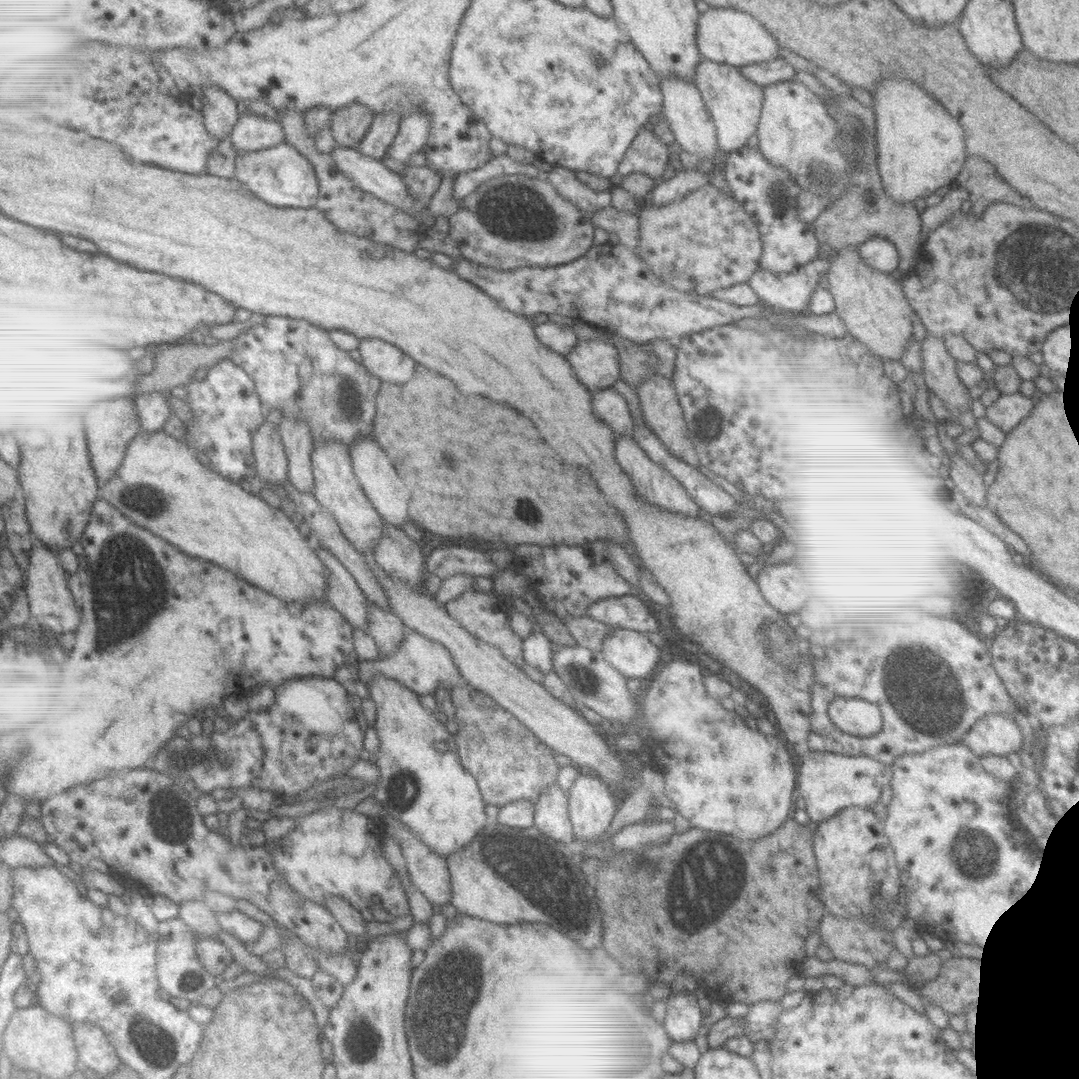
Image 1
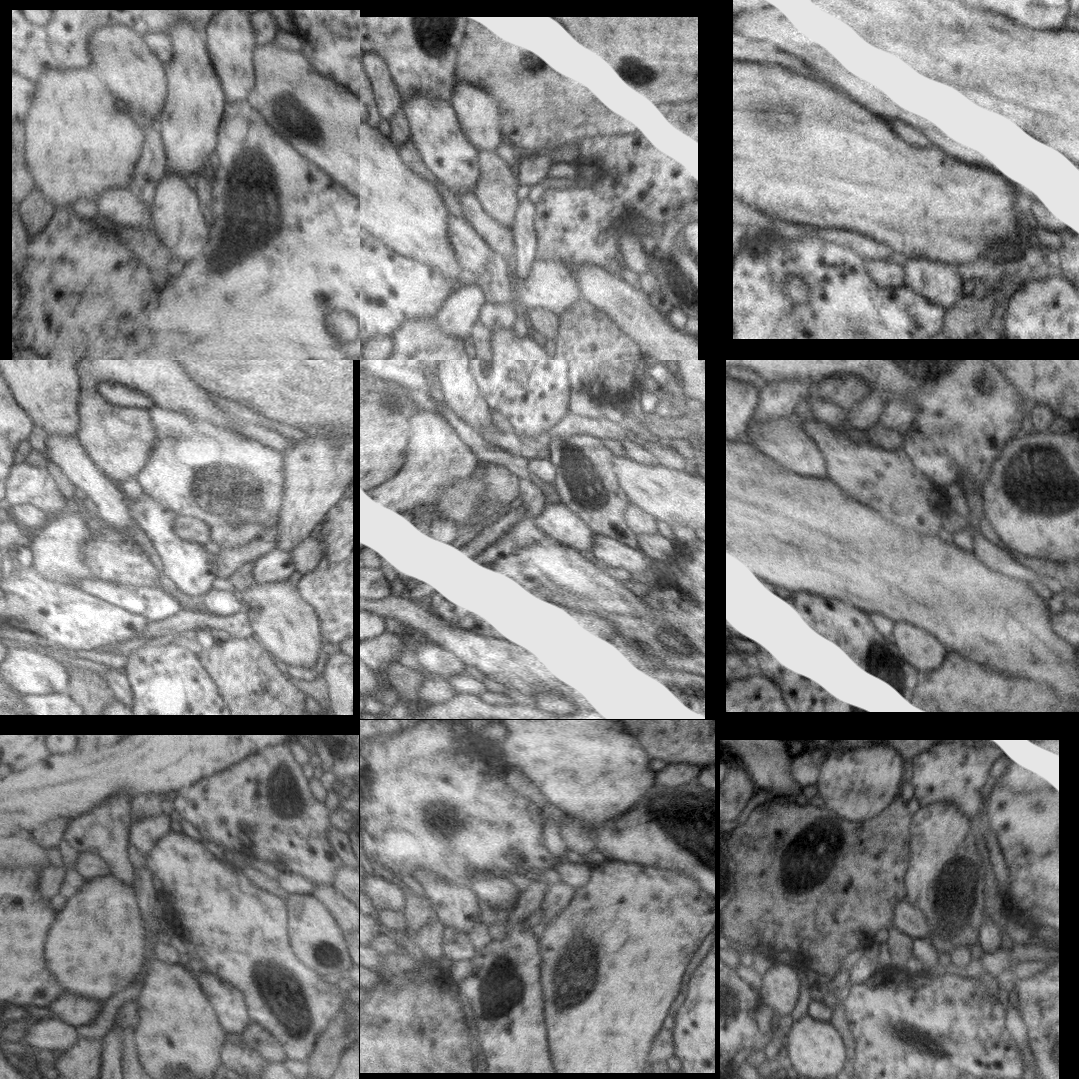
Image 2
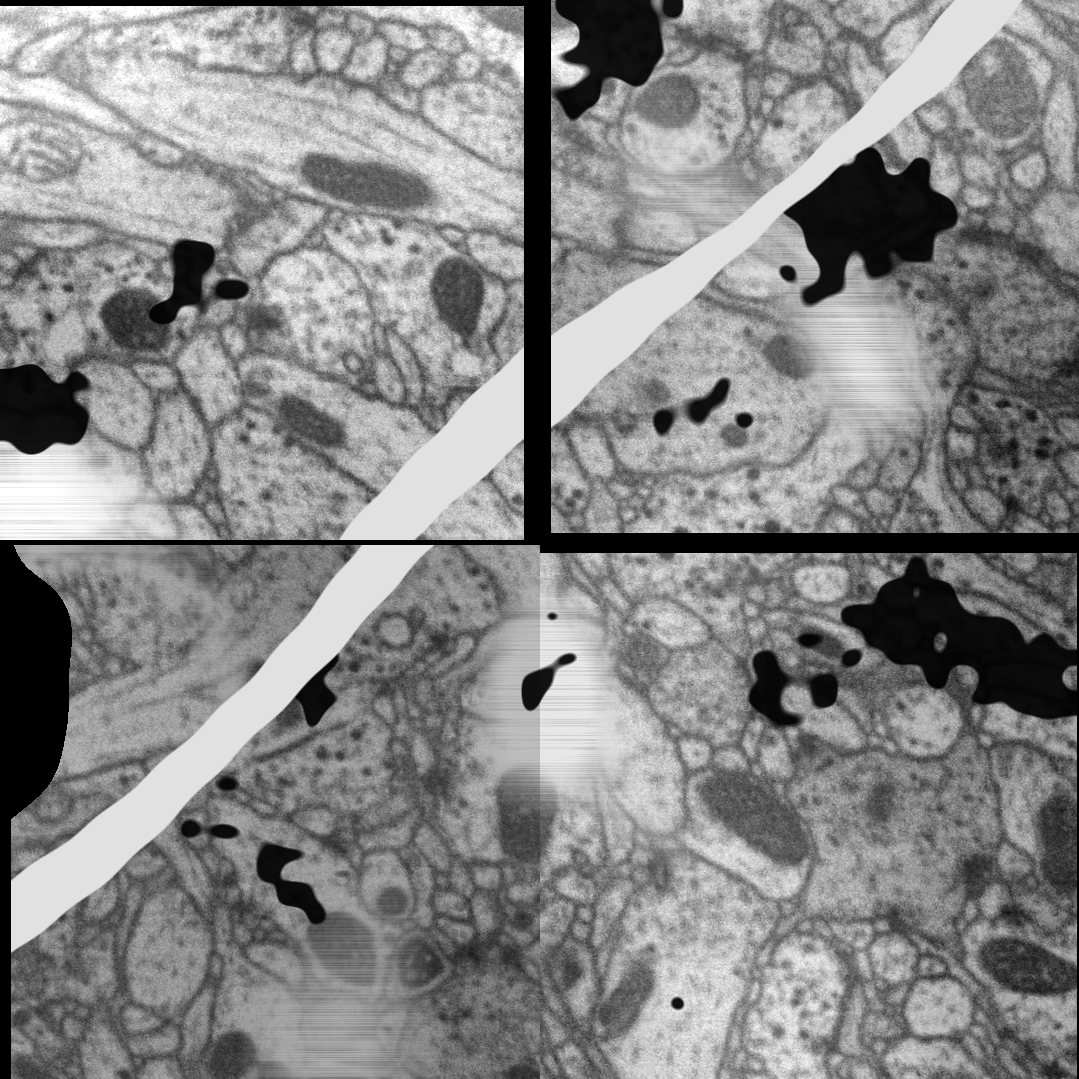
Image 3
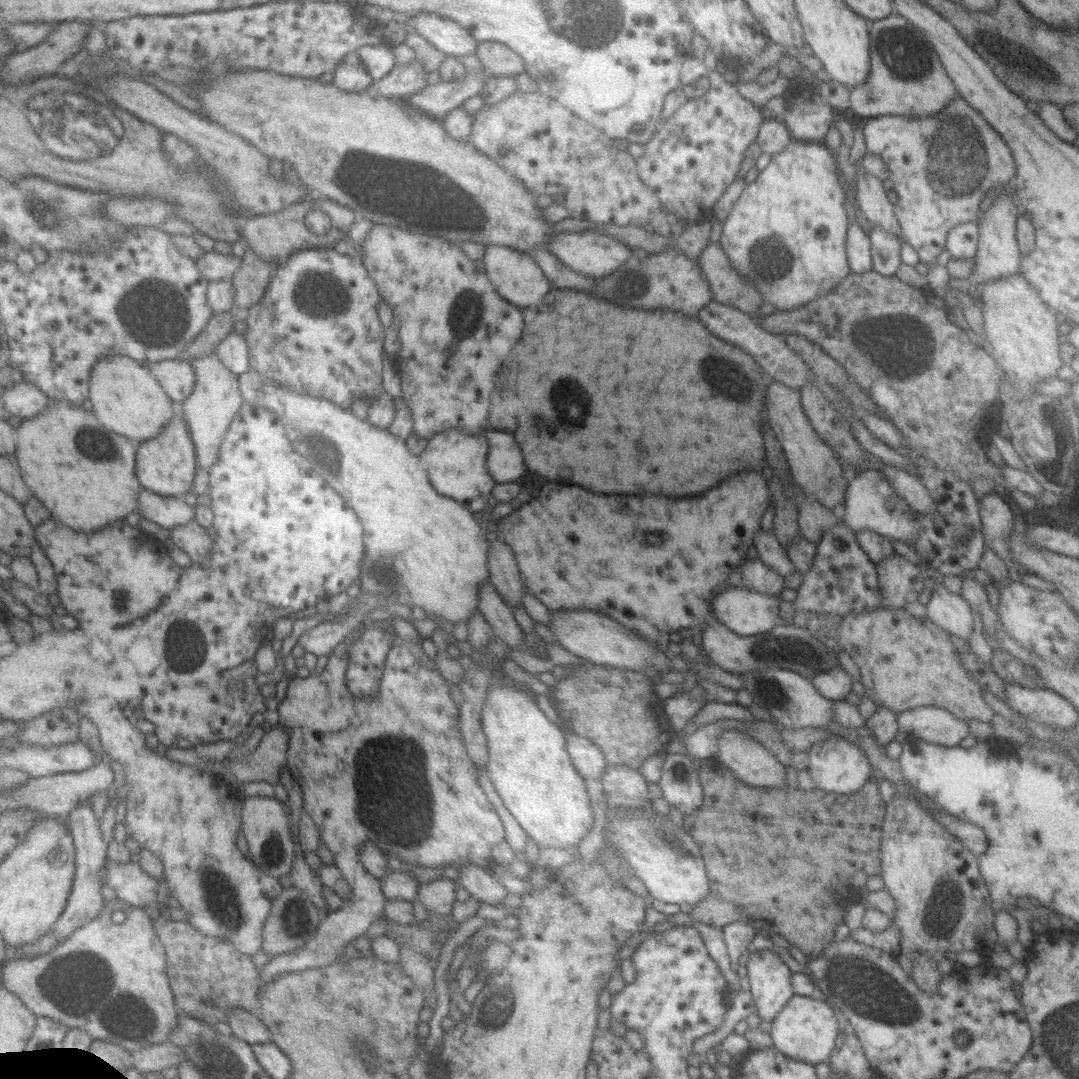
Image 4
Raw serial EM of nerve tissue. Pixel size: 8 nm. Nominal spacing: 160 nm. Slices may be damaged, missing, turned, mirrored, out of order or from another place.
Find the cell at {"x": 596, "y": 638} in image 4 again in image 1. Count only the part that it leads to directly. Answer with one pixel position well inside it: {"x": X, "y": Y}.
{"x": 423, "y": 666}

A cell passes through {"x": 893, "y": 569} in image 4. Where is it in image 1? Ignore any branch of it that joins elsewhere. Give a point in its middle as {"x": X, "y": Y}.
{"x": 783, "y": 586}

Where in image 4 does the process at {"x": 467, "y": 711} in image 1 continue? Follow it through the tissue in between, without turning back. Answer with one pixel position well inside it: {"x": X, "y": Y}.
{"x": 610, "y": 706}

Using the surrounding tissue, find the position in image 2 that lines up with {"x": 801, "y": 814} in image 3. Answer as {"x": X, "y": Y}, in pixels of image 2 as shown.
{"x": 734, "y": 861}

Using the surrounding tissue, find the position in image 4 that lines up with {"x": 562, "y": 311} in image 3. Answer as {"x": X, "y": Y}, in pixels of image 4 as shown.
{"x": 539, "y": 354}

